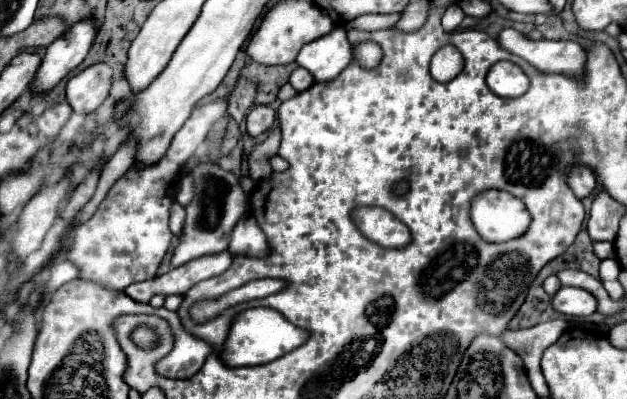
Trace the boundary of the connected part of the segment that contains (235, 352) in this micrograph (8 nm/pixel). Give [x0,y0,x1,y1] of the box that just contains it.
[220,306,308,368]

